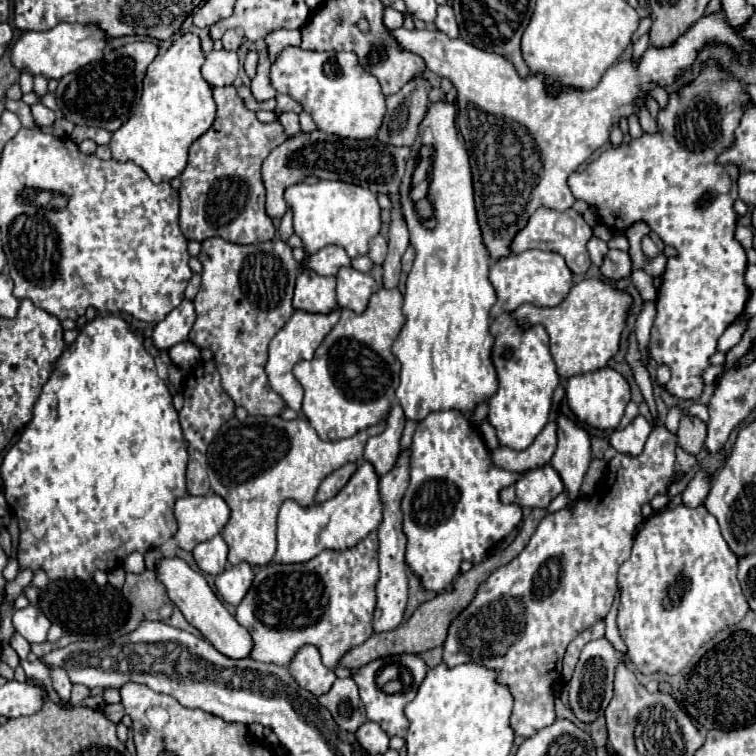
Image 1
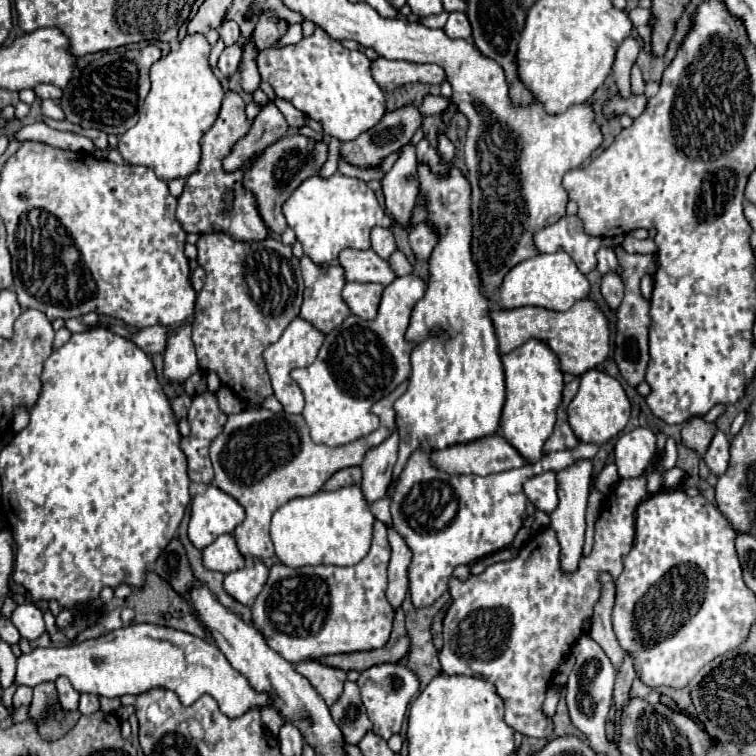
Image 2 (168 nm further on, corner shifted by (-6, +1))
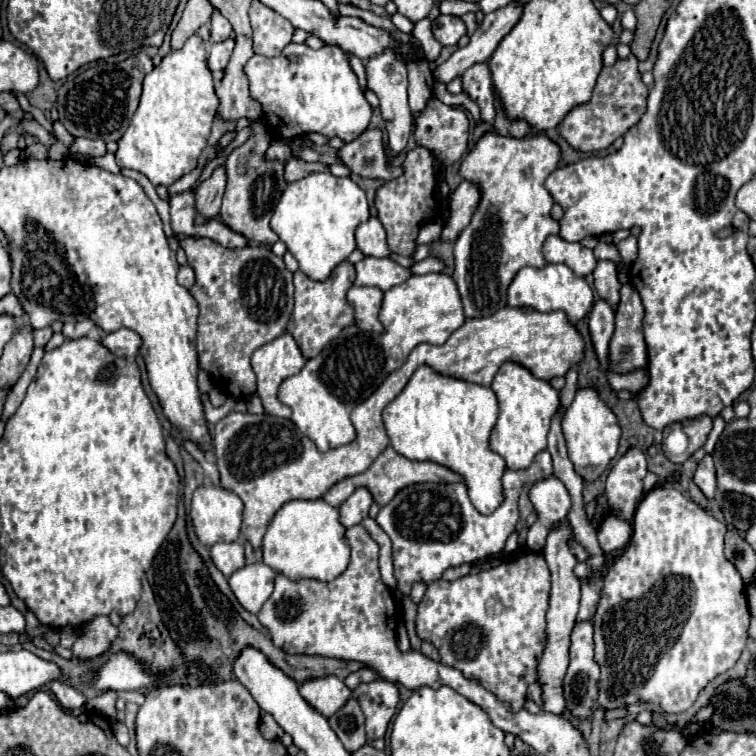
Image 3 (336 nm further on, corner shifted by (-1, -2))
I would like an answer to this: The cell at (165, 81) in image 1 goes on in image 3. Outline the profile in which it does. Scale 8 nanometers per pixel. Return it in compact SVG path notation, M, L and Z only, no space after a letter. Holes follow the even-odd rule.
M194 34L180 50L170 50L160 66L144 78L140 106L126 134L118 140L118 166L138 170L154 186L174 184L196 168L198 156L206 148L210 136L216 104L212 72L206 64L206 46L200 36Z

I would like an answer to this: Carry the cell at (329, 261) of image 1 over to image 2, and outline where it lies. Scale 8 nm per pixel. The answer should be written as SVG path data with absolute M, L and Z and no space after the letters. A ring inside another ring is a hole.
M343 249L339 253L339 265L345 269L347 281L373 281L381 285L389 285L395 279L395 273L391 271L389 263L371 249L359 251L359 249Z

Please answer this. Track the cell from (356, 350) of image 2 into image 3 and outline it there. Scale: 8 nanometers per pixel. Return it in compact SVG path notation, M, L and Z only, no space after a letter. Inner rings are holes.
M448 274L410 276L404 284L398 284L384 294L380 308L380 322L386 328L384 334L364 334L358 326L346 328L328 348L324 348L324 352L308 360L296 376L290 376L280 384L278 400L290 406L290 420L320 452L350 444L356 438L356 430L350 422L354 406L364 402L380 386L386 374L404 364L406 356L418 344L444 344L464 320L456 282Z

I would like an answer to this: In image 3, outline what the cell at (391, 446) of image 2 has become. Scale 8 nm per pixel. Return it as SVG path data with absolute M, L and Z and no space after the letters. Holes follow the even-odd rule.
M358 488L338 510L340 510L340 524L344 528L360 524L370 510L372 504L372 494L366 488Z

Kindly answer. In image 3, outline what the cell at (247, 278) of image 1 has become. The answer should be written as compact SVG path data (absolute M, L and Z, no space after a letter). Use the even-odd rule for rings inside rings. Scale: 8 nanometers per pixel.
M184 238L180 246L188 256L188 266L196 272L196 282L190 288L190 294L194 296L200 308L198 340L196 340L200 368L204 368L210 374L212 382L218 388L222 388L228 396L248 400L256 392L256 376L250 366L252 352L286 332L294 300L292 272L286 270L282 258L272 254L268 246L244 246L228 250L208 238Z

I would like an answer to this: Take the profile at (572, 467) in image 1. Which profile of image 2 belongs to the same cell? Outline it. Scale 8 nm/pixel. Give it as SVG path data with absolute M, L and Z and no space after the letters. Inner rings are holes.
M579 459L573 465L561 469L557 473L557 493L559 493L559 505L551 513L551 527L557 533L559 545L561 545L561 567L565 571L577 569L581 551L583 551L583 539L585 539L585 507L591 487L591 473L593 473L593 461L591 459Z

